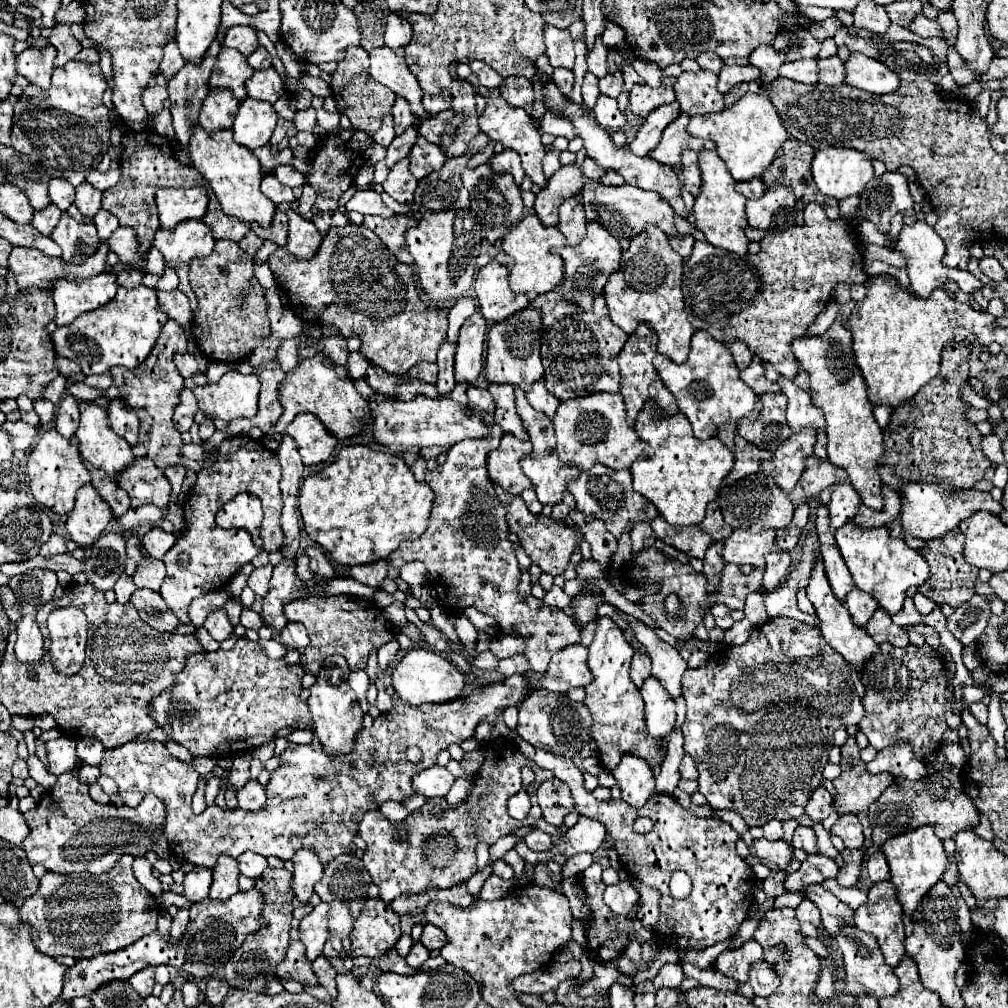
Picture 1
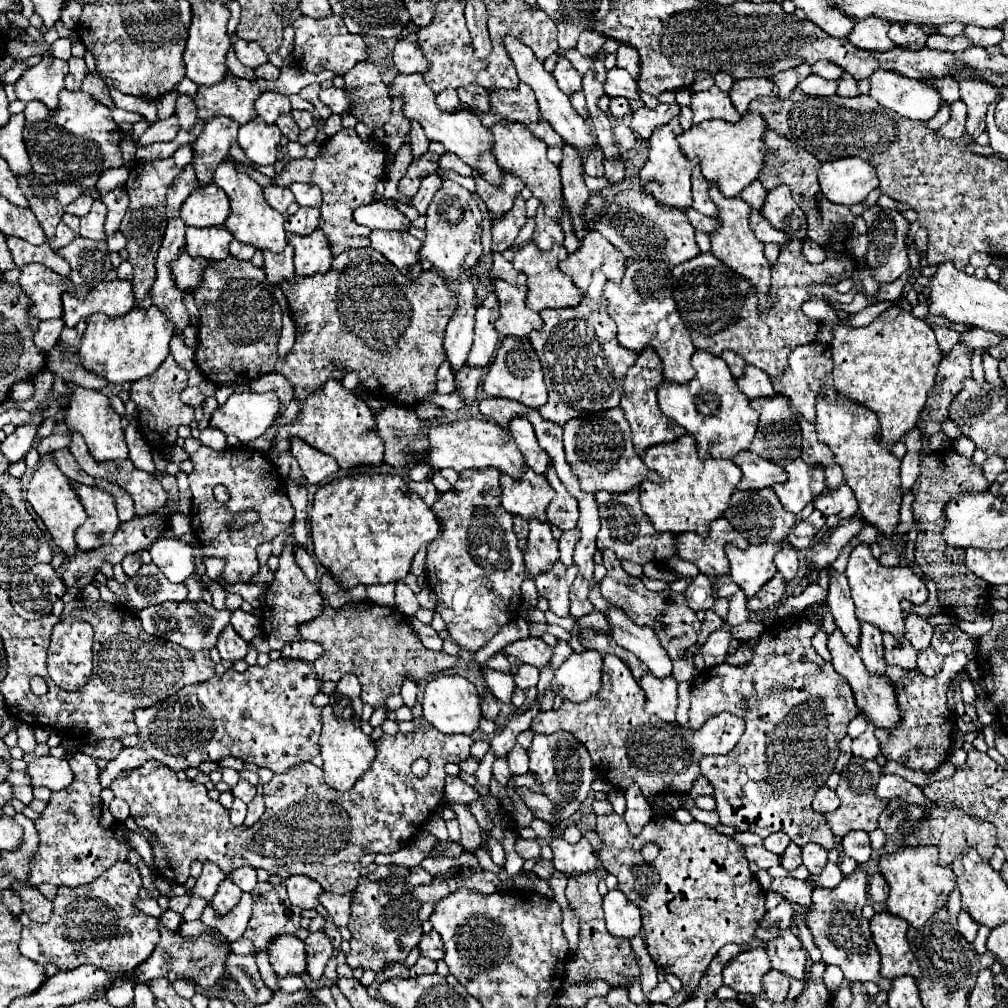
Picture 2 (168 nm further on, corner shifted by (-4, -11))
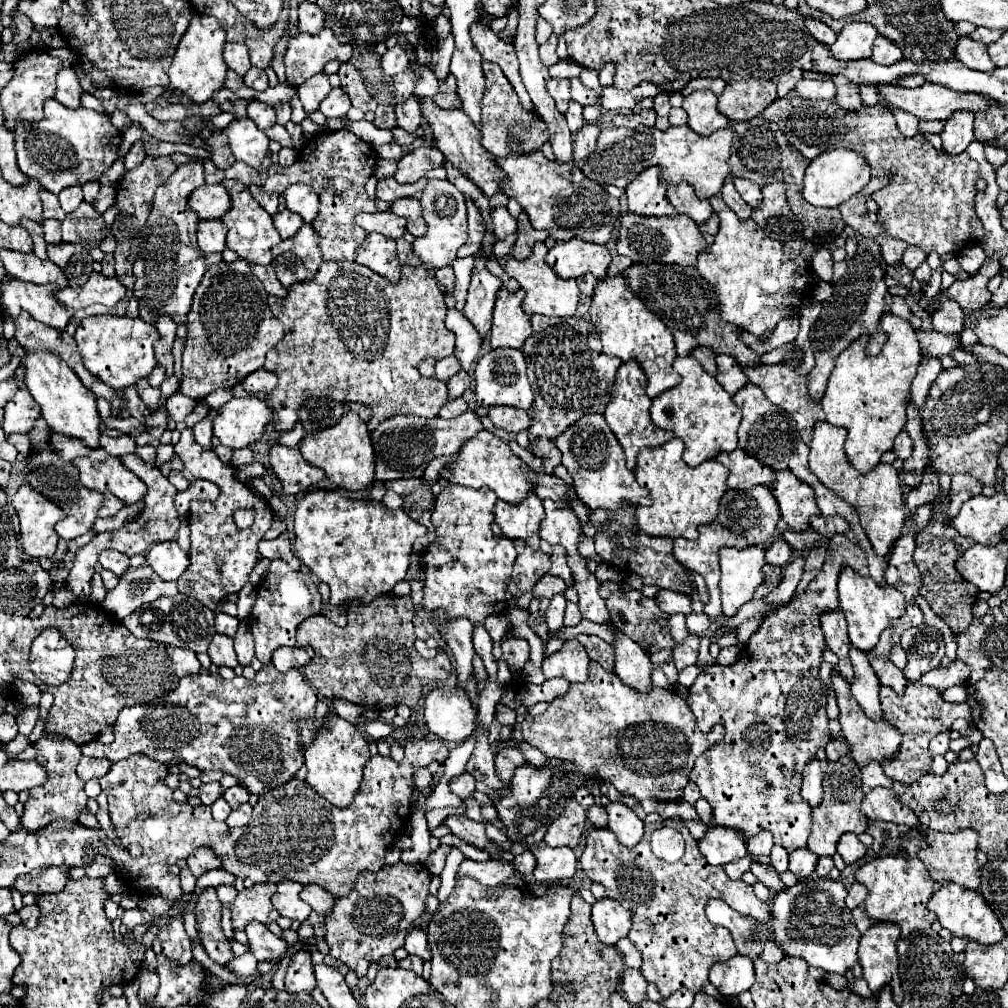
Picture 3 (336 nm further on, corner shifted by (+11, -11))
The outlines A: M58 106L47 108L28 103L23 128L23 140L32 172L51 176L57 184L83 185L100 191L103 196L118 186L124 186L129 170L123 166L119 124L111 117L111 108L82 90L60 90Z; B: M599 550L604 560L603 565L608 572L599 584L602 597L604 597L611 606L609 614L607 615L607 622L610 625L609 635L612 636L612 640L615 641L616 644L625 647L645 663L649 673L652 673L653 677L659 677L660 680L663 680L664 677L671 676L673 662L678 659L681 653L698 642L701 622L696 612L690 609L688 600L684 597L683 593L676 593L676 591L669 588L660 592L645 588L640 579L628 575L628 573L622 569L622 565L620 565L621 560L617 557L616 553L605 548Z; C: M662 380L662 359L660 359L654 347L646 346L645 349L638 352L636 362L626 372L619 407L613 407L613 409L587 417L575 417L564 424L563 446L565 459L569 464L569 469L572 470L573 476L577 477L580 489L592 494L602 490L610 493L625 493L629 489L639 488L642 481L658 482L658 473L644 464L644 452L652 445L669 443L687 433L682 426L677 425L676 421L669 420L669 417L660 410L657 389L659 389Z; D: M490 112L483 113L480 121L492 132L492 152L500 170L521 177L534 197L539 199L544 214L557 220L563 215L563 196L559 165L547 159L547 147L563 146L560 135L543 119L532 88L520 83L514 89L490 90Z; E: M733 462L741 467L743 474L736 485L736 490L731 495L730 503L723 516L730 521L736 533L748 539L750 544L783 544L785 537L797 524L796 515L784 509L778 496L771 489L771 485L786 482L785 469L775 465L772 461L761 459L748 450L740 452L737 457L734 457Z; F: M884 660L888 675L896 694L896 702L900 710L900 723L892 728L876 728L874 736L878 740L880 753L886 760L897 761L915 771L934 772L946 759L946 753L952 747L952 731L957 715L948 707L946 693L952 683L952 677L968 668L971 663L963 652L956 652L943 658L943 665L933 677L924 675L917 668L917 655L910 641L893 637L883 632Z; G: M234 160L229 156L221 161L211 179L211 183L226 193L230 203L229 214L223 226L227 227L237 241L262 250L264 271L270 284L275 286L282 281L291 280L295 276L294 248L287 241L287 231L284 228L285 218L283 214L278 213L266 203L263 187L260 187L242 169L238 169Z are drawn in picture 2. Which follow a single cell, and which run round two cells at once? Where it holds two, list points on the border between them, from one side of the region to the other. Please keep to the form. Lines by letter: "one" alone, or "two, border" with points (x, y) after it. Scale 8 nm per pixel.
A: two, border (123, 166), (108, 168), (97, 179), (96, 185)
B: two, border (611, 606), (619, 608), (634, 623), (650, 627), (673, 661)
C: two, border (619, 405), (629, 425), (633, 449), (642, 458)
D: two, border (489, 128), (494, 123), (501, 121), (522, 122), (547, 146)
E: two, border (770, 487), (753, 489), (736, 489)
F: two, border (887, 665), (895, 664), (906, 669), (916, 668)
G: two, border (287, 243), (279, 252), (274, 252), (268, 248), (262, 250)

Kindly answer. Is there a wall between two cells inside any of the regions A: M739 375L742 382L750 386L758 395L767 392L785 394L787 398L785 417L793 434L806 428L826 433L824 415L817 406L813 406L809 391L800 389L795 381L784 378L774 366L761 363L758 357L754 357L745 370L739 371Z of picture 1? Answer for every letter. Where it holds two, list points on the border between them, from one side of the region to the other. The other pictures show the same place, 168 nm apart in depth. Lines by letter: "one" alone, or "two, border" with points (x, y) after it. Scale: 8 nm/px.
A: two, border (762, 363), (764, 374), (779, 387), (781, 392)

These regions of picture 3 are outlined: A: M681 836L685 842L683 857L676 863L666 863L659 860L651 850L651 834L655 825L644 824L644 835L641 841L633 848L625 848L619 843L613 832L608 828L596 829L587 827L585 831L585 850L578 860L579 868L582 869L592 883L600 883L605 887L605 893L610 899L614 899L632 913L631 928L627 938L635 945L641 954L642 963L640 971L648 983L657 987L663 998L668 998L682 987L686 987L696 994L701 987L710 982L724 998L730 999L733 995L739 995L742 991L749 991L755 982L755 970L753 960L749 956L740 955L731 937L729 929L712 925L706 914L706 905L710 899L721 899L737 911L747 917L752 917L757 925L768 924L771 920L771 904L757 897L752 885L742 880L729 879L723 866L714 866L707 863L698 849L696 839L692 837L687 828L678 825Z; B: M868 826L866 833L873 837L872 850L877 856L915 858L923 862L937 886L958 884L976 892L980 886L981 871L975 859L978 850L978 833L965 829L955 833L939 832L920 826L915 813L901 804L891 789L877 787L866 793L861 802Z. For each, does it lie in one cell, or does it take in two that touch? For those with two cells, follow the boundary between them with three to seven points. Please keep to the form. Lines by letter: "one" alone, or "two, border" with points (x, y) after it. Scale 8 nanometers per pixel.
A: two, border (738, 954), (724, 961), (714, 963), (708, 970), (708, 980)
B: two, border (868, 822), (884, 820), (896, 824), (906, 824), (910, 827), (920, 826)

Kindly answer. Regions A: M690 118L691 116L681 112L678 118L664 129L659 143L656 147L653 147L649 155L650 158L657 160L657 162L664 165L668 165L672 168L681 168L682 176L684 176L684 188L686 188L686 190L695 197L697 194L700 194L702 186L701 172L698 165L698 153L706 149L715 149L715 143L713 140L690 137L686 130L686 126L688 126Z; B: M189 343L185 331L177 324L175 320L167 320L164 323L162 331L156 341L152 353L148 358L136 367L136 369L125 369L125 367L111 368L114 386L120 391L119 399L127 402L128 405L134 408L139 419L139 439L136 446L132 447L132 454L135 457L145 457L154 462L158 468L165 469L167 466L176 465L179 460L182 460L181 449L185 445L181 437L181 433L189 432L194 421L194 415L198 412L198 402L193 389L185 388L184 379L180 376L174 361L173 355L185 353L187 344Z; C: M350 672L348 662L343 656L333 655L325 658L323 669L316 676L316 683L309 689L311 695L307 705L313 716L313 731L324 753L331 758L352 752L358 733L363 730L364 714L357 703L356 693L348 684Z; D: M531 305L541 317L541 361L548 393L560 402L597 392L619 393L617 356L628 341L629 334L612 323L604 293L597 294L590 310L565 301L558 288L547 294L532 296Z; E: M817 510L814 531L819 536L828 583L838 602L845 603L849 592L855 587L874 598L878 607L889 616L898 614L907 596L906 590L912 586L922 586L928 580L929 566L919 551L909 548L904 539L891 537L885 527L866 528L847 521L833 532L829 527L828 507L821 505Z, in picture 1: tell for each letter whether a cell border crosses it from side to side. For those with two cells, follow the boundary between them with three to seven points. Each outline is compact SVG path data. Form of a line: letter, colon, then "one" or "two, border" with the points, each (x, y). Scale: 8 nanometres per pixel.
A: two, border (697, 153), (691, 149), (685, 149), (680, 156), (681, 167)
B: two, border (185, 388), (179, 395), (179, 402), (175, 406), (171, 417), (173, 426), (180, 433)
C: one
D: one
E: two, border (834, 532), (836, 548), (843, 559), (854, 586)

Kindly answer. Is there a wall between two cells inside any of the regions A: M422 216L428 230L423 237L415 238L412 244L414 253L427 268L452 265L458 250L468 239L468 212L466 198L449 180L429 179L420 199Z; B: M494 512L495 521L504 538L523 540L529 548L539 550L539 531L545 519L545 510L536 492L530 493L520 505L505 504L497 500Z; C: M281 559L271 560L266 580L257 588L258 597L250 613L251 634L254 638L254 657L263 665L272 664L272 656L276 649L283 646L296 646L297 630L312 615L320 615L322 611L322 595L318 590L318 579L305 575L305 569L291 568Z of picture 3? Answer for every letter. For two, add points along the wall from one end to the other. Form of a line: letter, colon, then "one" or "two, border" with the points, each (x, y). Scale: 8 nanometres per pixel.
A: one
B: one
C: one

